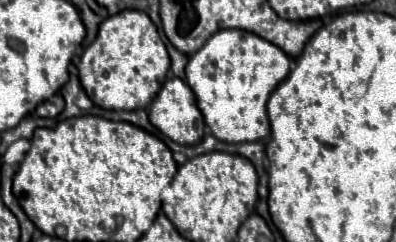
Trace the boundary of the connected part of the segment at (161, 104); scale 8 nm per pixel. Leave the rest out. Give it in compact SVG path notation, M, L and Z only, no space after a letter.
M169 78L149 108L151 124L177 144L199 144L205 134L203 116L191 88L181 78Z

